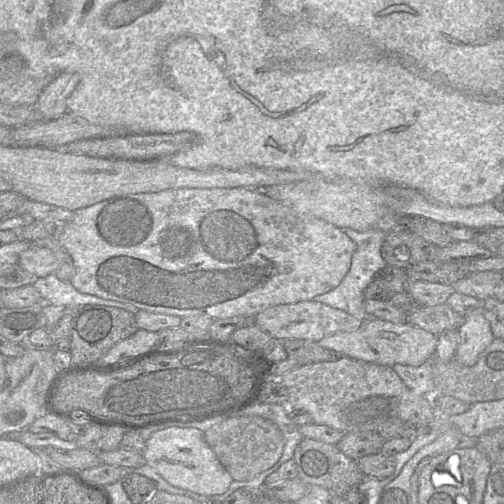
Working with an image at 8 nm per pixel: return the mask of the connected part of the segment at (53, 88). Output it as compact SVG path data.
M63 72L43 90L34 105L40 121L59 119L67 110L67 98L78 82L78 75Z

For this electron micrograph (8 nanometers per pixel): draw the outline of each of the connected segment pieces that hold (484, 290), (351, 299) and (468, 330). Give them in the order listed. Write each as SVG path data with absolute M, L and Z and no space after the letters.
M498 271L473 272L451 284L456 293L473 296L480 301L494 297L495 290L503 279Z
M375 227L364 232L351 228L342 230L356 244L356 250L351 258L351 267L337 287L327 293L315 296L312 300L324 303L332 308L344 310L361 321L377 319L366 312L363 291L373 281L375 275L388 265L381 255L381 247L387 229L386 227Z
M478 309L465 317L458 331L460 341L454 359L462 365L473 366L494 340L490 323L482 309Z

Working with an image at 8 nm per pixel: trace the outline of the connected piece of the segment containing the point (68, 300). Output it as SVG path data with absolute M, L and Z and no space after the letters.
M55 273L46 277L38 278L33 286L41 295L42 307L47 305L54 306L85 306L85 305L103 305L114 308L122 308L132 313L138 311L131 304L118 302L101 297L81 293L70 282L60 280Z

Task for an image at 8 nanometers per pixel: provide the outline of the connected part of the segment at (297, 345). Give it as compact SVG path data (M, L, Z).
M283 339L282 342L287 353L287 358L296 361L299 365L332 361L341 357L347 357L323 348L315 341L304 339Z

